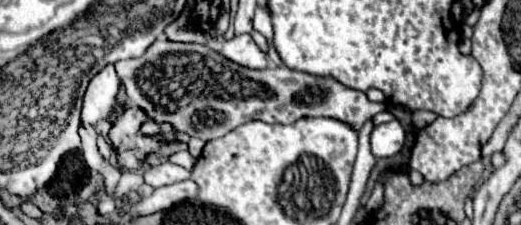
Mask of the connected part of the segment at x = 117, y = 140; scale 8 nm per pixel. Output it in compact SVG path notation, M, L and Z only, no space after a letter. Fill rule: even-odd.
M126 108L108 134L114 148L118 150L118 160L124 168L138 168L146 154L156 152L158 146L164 144L162 136L140 134L140 124L144 120L146 114L140 108Z

